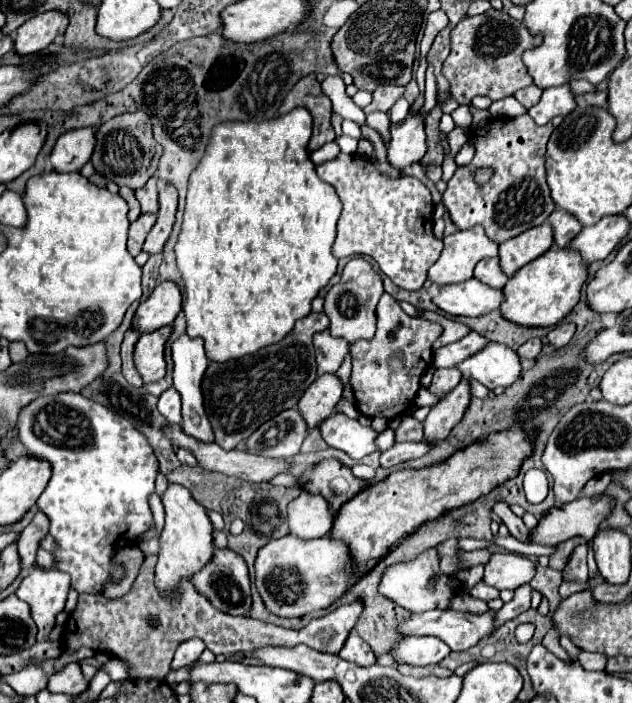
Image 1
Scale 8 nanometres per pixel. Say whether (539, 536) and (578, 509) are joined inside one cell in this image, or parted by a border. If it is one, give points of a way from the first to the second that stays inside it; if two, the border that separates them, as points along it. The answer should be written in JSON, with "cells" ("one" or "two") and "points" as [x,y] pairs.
{"cells":"one","points":[[558,517]]}

